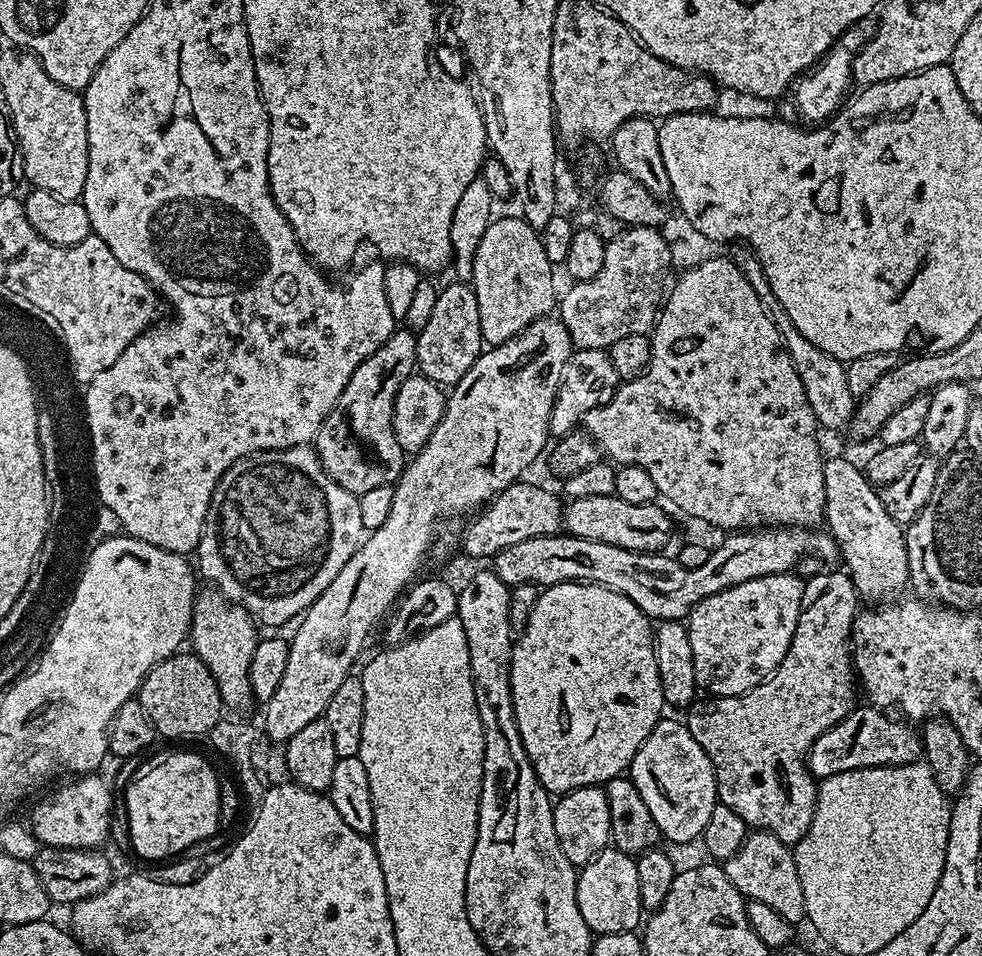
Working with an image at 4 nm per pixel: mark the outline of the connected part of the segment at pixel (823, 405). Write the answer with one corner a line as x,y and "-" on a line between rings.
736,246
730,252
730,258
746,274
746,282
754,286
754,294
758,294
758,302
762,302
762,310
774,322
786,350
790,354
790,362
794,362
794,370
798,370
798,378
802,378
802,390
806,394
806,402
810,402
810,410
814,410
814,418
821,429
829,428
836,432
839,428
847,429
852,423
852,415
856,412
857,397
850,394
850,385
846,383
845,361
826,354
826,350
818,350
814,342
806,342
802,334
798,334
798,326
790,322
790,314
782,310
782,302
774,295
774,290
766,278
766,270
762,270
762,262
756,257
756,253
747,246

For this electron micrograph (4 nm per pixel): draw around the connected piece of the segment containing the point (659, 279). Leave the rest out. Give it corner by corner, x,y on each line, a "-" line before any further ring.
625,227
624,232
606,243
606,259
602,262
602,270
594,274
594,278
577,280
568,293
558,300
558,319
564,323
576,348
608,349
618,338
627,338
630,334
651,333
658,309
662,304
664,275
673,267
670,250
663,240
660,228

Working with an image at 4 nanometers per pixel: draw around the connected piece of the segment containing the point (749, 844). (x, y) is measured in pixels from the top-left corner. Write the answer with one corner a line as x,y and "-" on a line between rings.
749,831
740,849
732,858
723,861
722,867
726,878
734,882
734,890
738,890
745,901
762,902
774,910
774,914
782,914
786,922
793,926
805,923
806,894
802,894
802,878
798,878
798,866
793,849
769,832

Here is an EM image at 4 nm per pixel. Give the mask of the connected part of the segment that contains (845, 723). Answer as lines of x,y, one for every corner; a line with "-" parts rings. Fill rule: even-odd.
871,706
853,708
842,722
830,726
830,730
816,739
808,751
809,772
821,781
855,768
887,768
894,764
917,763
922,756
921,733
911,723
900,718
891,720
888,716
891,715
887,711

